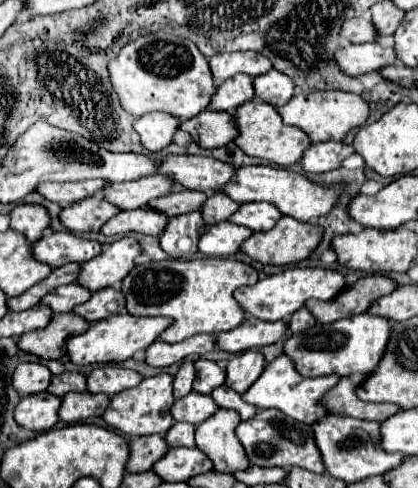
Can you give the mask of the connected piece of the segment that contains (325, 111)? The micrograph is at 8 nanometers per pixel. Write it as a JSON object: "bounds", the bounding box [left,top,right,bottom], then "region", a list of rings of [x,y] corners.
{"bounds":[278,91,370,143],"region":[[[298,91],[294,97],[278,109],[280,117],[284,119],[286,125],[300,127],[312,143],[320,141],[342,141],[344,135],[362,125],[370,113],[366,101],[356,95],[356,93],[346,93],[346,91]]]}

